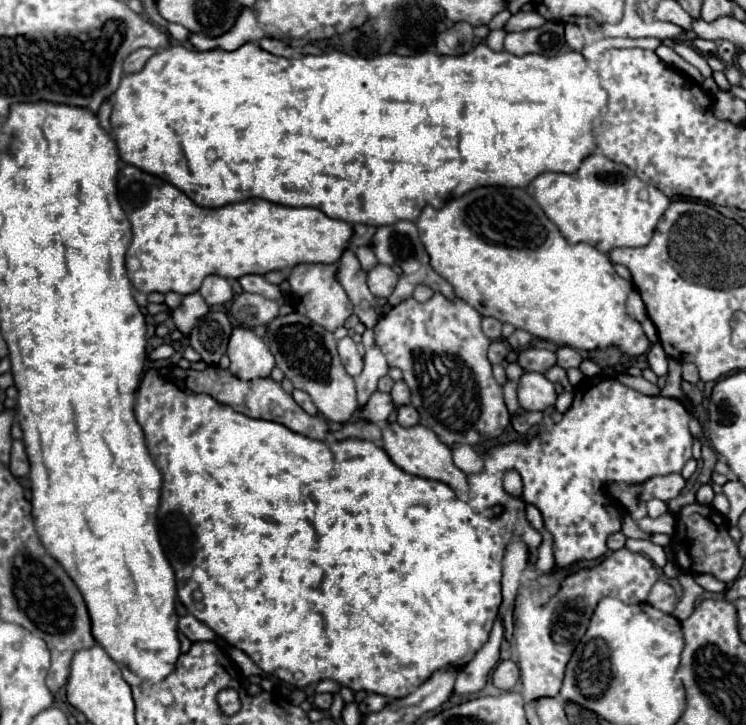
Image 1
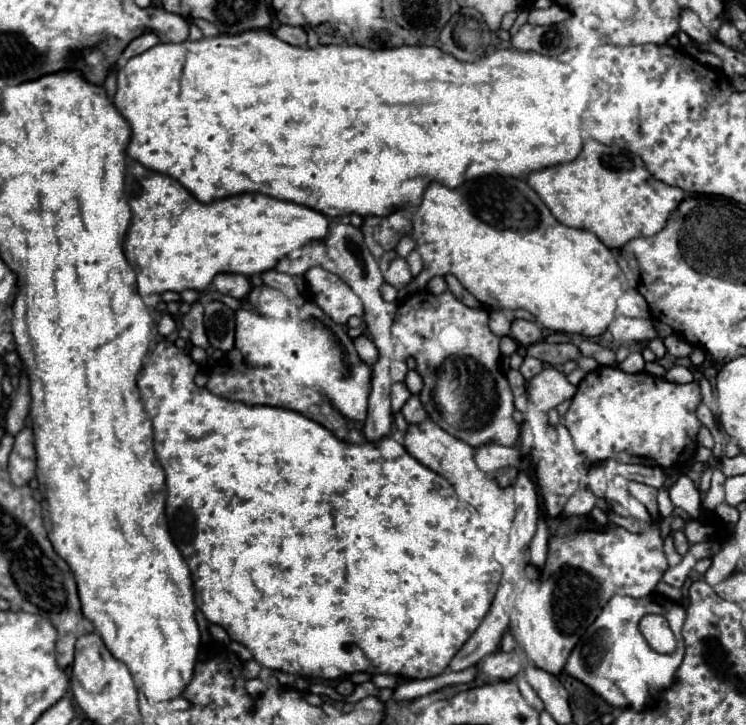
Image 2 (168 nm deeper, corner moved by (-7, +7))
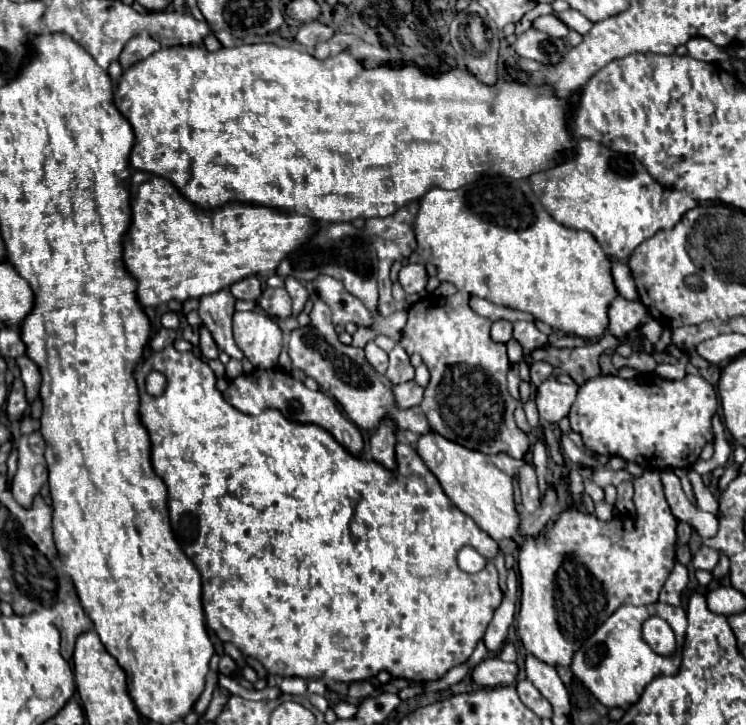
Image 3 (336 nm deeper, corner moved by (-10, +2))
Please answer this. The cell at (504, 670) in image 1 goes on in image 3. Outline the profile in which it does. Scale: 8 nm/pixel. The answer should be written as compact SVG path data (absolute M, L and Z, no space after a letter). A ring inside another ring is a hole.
M498 656L484 658L472 672L472 678L478 686L500 686L516 682L516 664L506 664Z

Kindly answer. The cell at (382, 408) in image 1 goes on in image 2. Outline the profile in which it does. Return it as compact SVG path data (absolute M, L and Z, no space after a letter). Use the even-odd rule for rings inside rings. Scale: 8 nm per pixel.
M393 383L393 389L391 389L391 409L393 411L401 411L401 407L405 405L405 401L409 397L411 397L411 393L405 387L405 383Z

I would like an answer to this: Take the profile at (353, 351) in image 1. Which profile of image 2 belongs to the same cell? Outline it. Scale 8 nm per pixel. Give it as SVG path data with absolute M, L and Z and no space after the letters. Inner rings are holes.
M359 335L359 337L355 339L355 349L357 349L359 357L361 357L367 365L373 365L373 363L377 361L377 357L379 357L375 343L373 343L367 335Z

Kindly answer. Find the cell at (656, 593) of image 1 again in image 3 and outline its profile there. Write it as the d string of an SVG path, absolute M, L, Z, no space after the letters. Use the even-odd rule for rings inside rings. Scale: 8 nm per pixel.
M702 546L700 550L698 550L698 554L694 556L694 560L692 560L692 566L694 568L698 568L698 570L708 570L708 572L712 572L714 568L716 568L716 564L718 564L718 554L712 550L712 548L706 548L706 546Z

